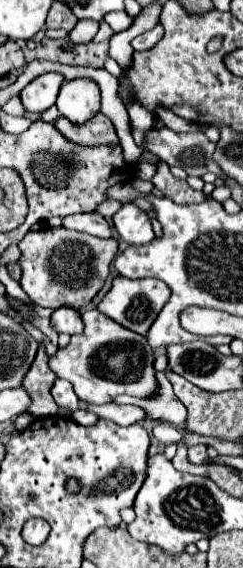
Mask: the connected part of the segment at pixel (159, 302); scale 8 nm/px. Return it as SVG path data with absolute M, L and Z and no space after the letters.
M122 276L114 278L110 292L102 298L98 310L102 314L106 314L108 318L112 318L114 322L118 322L124 328L130 328L132 332L138 332L142 336L146 336L148 328L152 326L152 322L156 320L158 312L164 308L166 300L170 298L170 288L156 280L156 278L142 278L142 280L126 280Z

